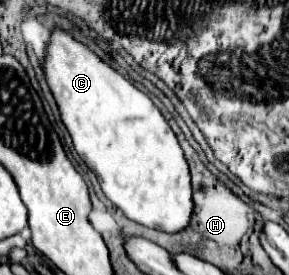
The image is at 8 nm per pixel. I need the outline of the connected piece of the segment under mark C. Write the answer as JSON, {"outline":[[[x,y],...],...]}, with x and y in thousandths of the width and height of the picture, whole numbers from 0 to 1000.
{"outline":[[[187,109],[159,189],[166,204],[152,218],[152,269],[194,356],[194,378],[208,393],[215,444],[249,495],[270,567],[332,633],[360,713],[394,749],[408,749],[436,793],[491,822],[588,844],[588,851],[644,836],[657,822],[657,793],[671,764],[651,589],[609,509],[609,487],[595,480],[595,465],[581,458],[554,400],[450,291],[436,291],[422,269],[388,255],[304,167],[277,160],[242,124],[215,109]]]}

